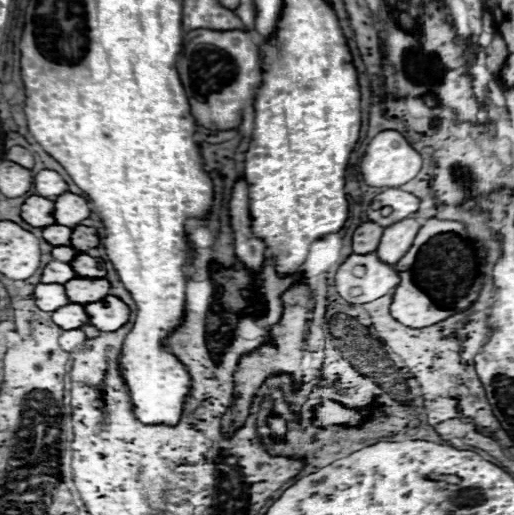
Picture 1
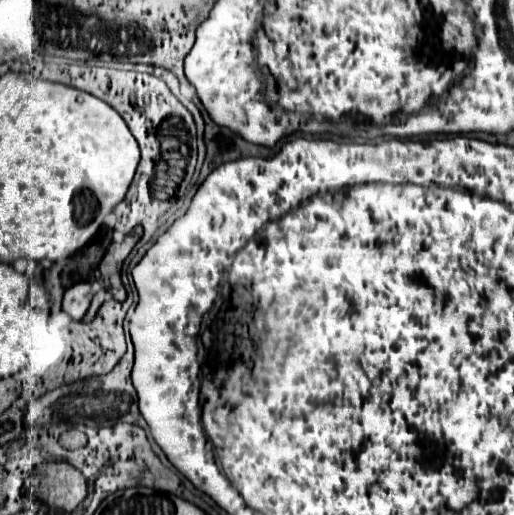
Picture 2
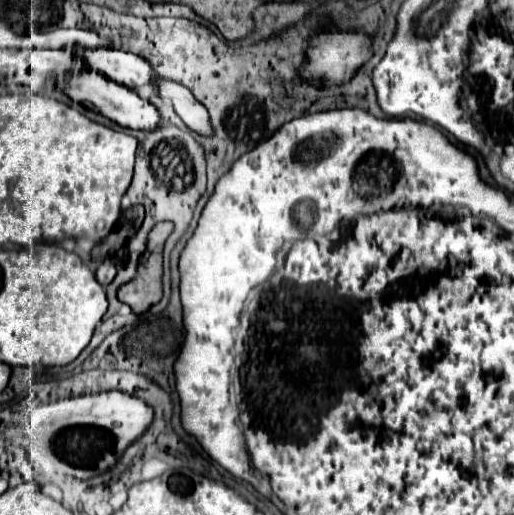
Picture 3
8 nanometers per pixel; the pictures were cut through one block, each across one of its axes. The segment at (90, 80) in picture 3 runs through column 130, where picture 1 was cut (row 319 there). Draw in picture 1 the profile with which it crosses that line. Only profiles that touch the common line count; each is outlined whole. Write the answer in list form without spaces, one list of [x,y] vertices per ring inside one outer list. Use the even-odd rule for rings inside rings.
[[[106,296],[106,300],[98,300],[98,304],[86,304],[86,312],[90,324],[100,332],[114,332],[130,318],[130,308],[116,296]]]

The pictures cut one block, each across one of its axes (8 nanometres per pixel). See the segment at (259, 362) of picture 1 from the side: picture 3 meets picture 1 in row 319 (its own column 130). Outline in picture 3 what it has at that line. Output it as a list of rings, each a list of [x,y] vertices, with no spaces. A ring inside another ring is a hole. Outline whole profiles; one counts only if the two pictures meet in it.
[[[160,222],[148,234],[148,248],[140,258],[138,274],[118,290],[118,300],[128,304],[136,314],[146,312],[162,300],[162,250],[172,234],[172,222]]]

